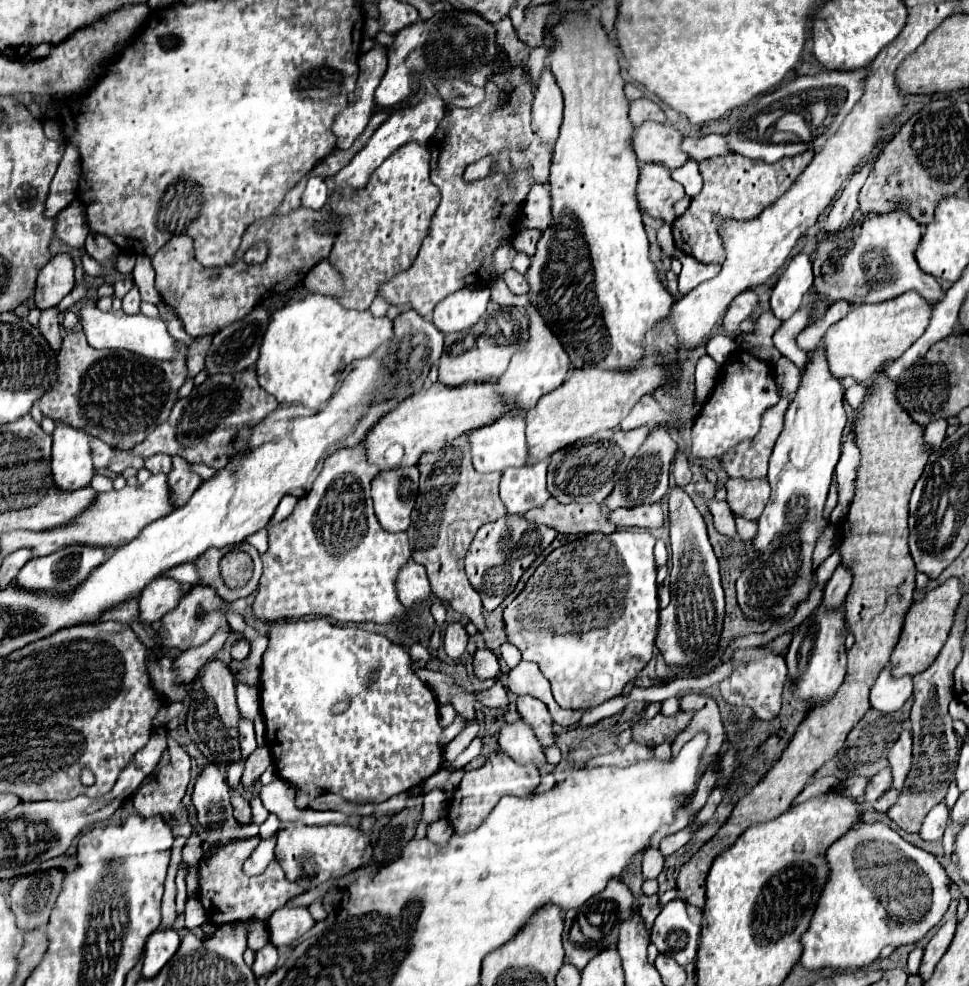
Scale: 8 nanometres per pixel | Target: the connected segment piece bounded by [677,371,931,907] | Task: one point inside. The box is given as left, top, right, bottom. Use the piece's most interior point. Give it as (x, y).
(874, 533)

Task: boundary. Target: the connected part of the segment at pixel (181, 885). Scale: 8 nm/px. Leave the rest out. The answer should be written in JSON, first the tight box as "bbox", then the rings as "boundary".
{"bbox":[177,865,187,915],"boundary":[[[181,865],[179,873],[177,873],[177,915],[183,913],[185,901],[187,901],[187,895],[185,895],[185,865]]]}

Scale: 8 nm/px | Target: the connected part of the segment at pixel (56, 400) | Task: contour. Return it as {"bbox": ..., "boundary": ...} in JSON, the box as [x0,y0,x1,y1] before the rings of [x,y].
{"bbox":[39,331,187,449],"boundary":[[[69,331],[63,337],[63,347],[57,355],[57,383],[49,389],[49,393],[45,393],[45,397],[39,399],[39,409],[55,423],[69,421],[69,425],[85,429],[85,433],[99,437],[115,449],[131,449],[133,445],[139,445],[149,433],[153,433],[153,429],[157,429],[163,421],[167,421],[185,377],[187,367],[185,359],[181,357],[177,357],[177,361],[153,361],[129,351],[97,351],[87,345],[83,331]]]}

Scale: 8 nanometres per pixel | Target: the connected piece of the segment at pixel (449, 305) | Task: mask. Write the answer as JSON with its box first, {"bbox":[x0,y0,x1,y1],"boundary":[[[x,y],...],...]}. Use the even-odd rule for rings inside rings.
{"bbox":[433,287,489,333],"boundary":[[[465,287],[437,303],[433,311],[433,325],[441,333],[457,333],[473,327],[485,313],[489,303],[487,287]]]}

